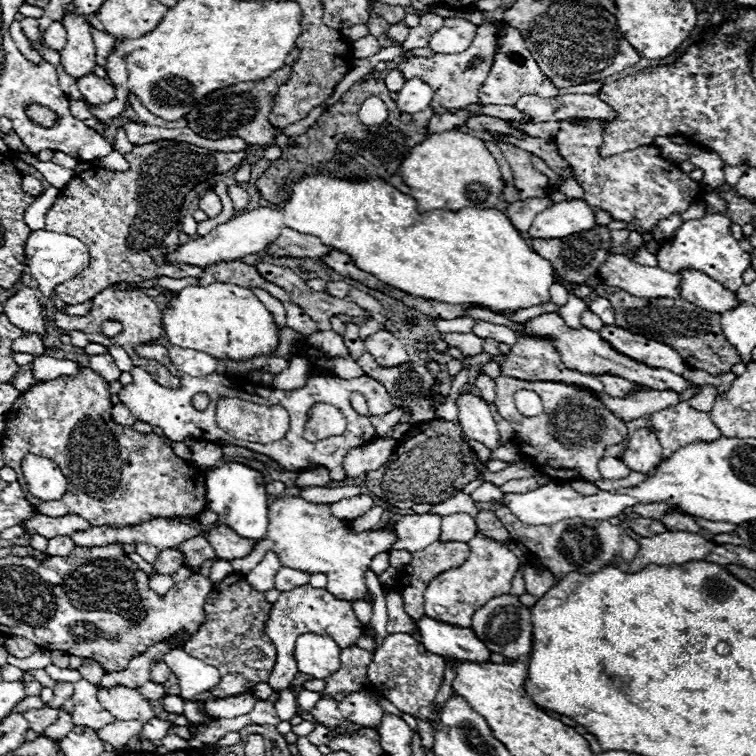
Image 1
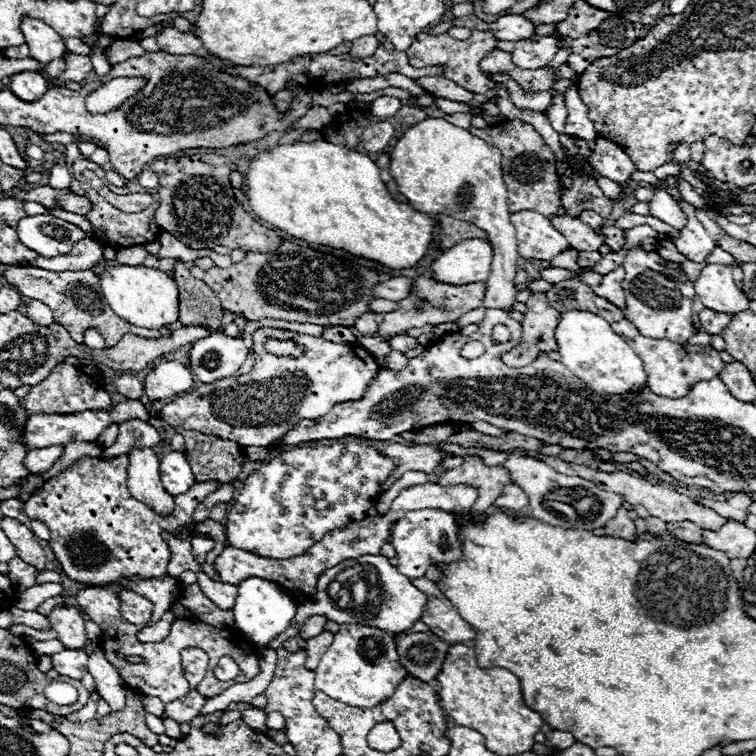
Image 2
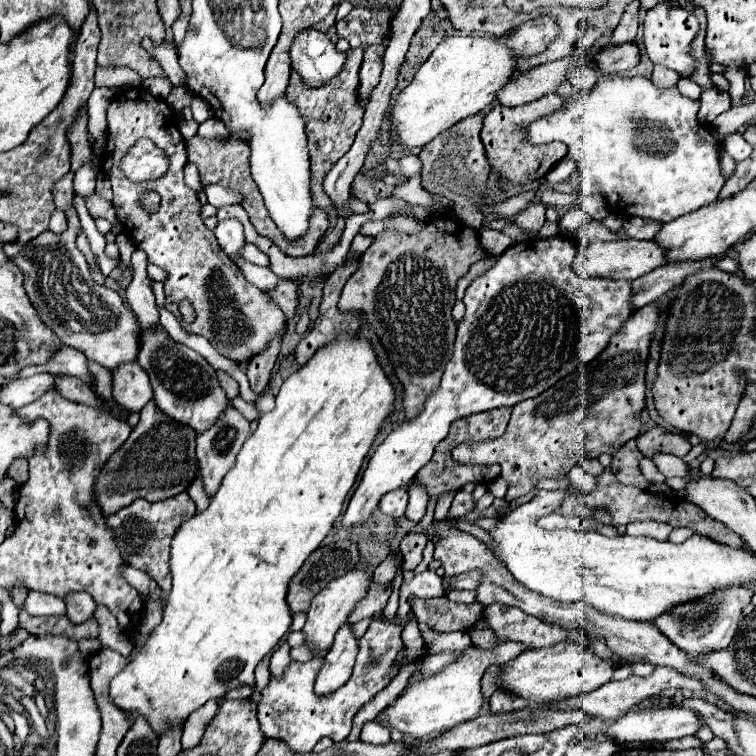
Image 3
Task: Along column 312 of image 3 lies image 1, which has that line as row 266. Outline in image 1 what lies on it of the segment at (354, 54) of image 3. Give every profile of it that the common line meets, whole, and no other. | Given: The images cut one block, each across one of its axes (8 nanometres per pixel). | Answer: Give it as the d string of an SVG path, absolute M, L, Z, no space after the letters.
M160 140L156 144L136 144L124 158L130 164L126 172L92 168L74 176L46 212L48 232L72 234L90 250L90 266L54 290L66 304L82 304L116 282L144 282L158 276L200 278L204 268L166 262L166 254L180 246L178 214L184 196L206 178L240 166L246 160L246 150L212 152L188 142Z

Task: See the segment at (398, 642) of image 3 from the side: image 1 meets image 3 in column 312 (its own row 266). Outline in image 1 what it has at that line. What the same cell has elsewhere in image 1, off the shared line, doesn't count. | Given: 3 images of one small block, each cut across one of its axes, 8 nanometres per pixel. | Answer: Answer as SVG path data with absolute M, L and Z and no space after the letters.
M704 210L704 216L698 220L684 222L656 252L658 266L662 270L677 273L680 268L694 268L708 274L712 280L724 284L728 290L736 292L744 282L742 274L750 266L750 254L740 248L740 242L730 232L730 218Z

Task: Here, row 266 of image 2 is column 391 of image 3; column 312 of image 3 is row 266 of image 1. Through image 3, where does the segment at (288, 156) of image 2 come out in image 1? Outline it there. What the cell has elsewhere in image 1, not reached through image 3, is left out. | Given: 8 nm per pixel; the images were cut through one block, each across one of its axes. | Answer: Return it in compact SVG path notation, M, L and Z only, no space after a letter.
M314 172L312 176L302 176L298 182L292 184L290 196L278 208L248 210L240 216L234 216L230 222L220 224L210 234L182 244L170 256L170 262L194 264L204 268L216 262L234 262L242 256L264 250L264 246L268 246L280 236L280 230L284 226L300 234L316 236L322 244L328 244L338 252L346 252L348 256L352 256L356 268L372 272L372 276L380 278L384 284L390 284L412 296L438 300L446 304L482 304L490 310L522 310L548 302L548 288L554 282L558 282L550 262L534 250L530 250L528 244L520 238L518 230L512 226L510 218L494 208L464 208L458 212L436 210L430 214L420 214L416 210L416 200L412 196L402 194L384 180L360 176L336 178L328 172Z

